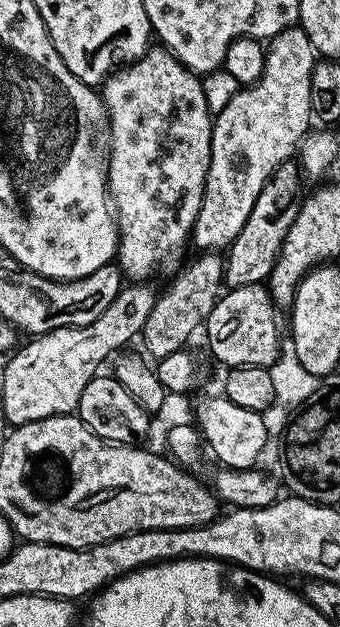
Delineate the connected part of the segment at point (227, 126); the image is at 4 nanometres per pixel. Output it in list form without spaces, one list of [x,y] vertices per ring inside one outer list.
[[[300,25],[282,29],[269,40],[265,67],[260,79],[250,86],[239,88],[224,110],[215,114],[212,155],[205,181],[205,193],[191,233],[192,243],[198,247],[197,250],[227,250],[242,231],[260,191],[275,169],[295,156],[302,138],[310,131],[310,121],[313,122],[314,119],[311,111],[311,75],[317,59],[311,40]]]

